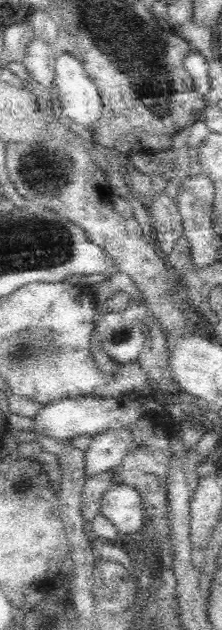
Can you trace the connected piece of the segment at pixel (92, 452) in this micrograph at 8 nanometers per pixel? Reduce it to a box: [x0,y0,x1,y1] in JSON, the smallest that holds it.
[85,428,132,475]

